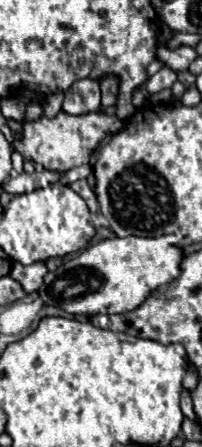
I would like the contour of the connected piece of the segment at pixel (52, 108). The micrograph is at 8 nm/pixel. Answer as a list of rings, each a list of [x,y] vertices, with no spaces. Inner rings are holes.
[[[62,91],[52,93],[50,97],[46,97],[46,103],[44,103],[44,113],[46,113],[46,117],[54,117],[54,115],[62,109],[62,101],[64,101],[64,93],[62,93]]]

